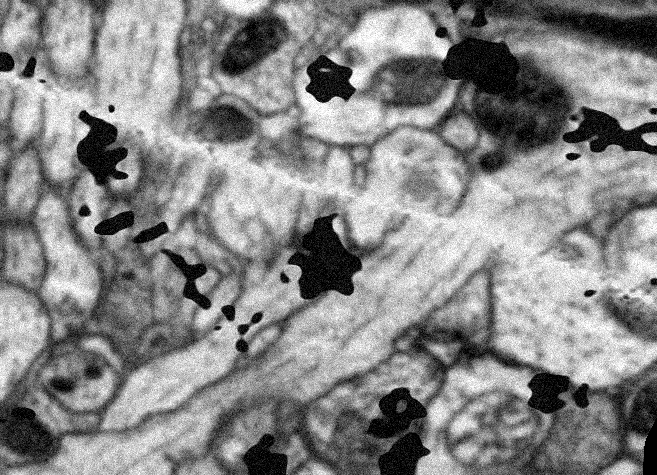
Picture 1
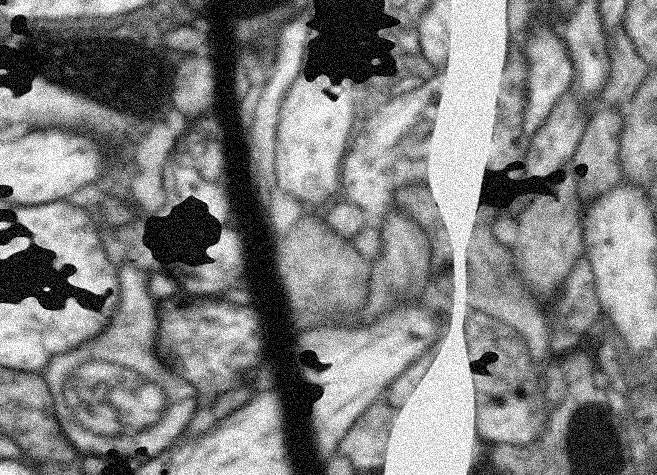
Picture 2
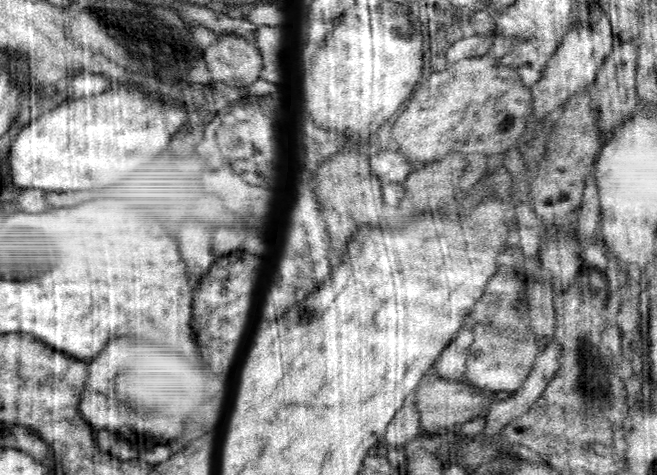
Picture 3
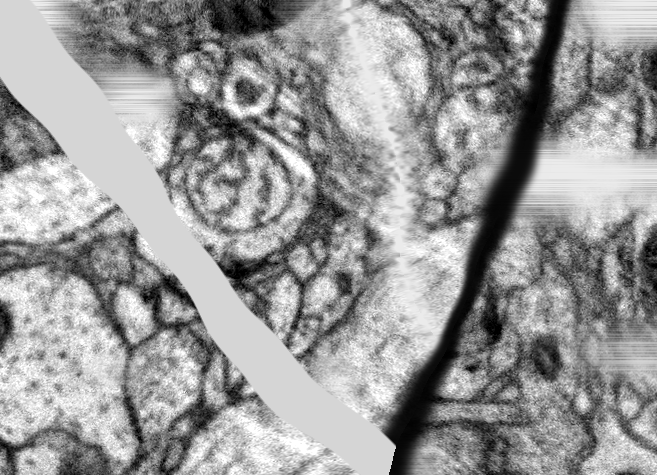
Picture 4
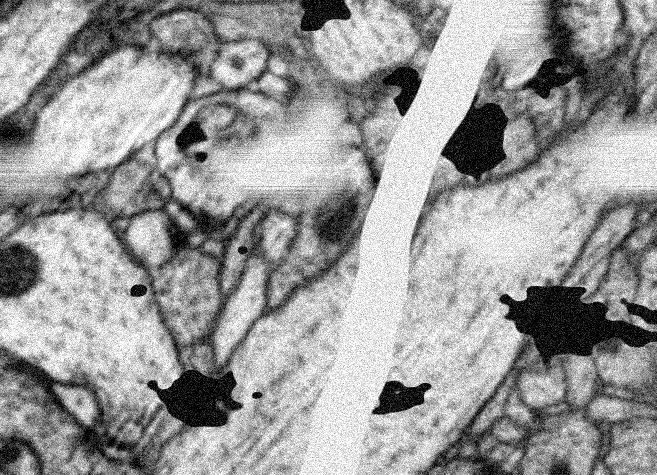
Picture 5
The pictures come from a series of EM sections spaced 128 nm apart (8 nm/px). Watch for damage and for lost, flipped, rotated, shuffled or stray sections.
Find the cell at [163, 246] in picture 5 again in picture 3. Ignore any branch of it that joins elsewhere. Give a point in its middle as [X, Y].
[194, 244]

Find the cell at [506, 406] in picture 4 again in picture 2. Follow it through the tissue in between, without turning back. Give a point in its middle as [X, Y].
[378, 435]

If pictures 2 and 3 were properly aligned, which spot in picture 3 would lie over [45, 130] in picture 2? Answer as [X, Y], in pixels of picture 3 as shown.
[77, 106]

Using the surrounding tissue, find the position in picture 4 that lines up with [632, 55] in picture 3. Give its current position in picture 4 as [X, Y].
[579, 58]

